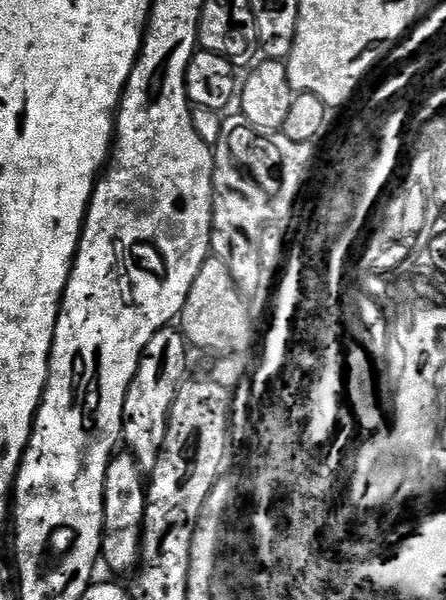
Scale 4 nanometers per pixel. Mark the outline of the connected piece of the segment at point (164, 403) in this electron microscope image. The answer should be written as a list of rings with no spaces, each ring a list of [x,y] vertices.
[[[175,326],[159,329],[149,340],[139,360],[137,372],[131,381],[123,409],[123,437],[128,451],[138,460],[140,469],[149,474],[156,467],[167,431],[168,412],[176,392],[182,385],[187,370],[187,350],[189,346],[182,331]]]

